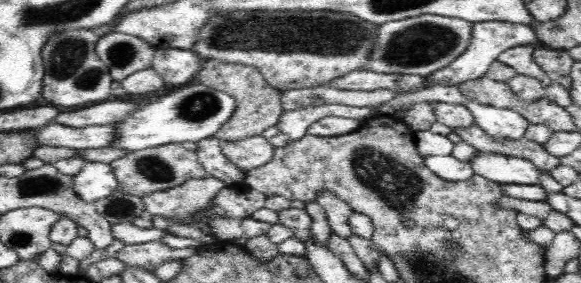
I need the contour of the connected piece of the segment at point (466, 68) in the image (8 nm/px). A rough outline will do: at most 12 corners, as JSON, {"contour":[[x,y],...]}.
{"contour":[[472,22],[466,51],[426,87],[486,76],[507,49],[537,43],[532,25]]}

